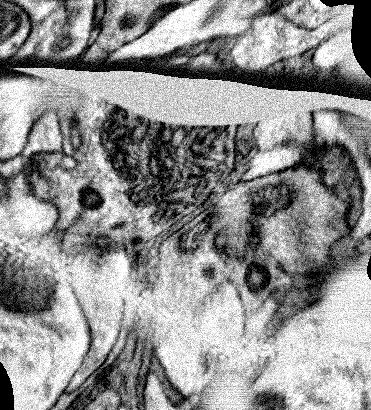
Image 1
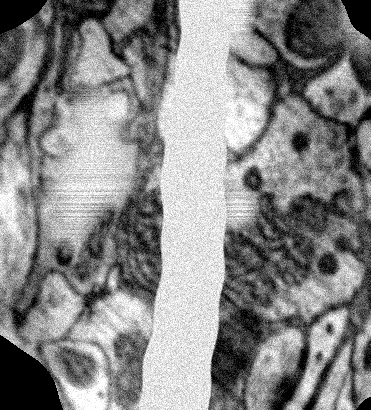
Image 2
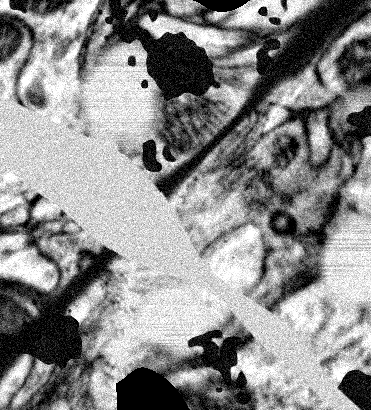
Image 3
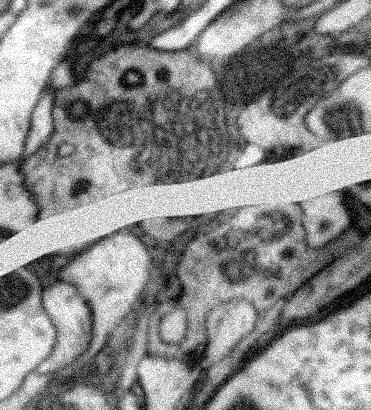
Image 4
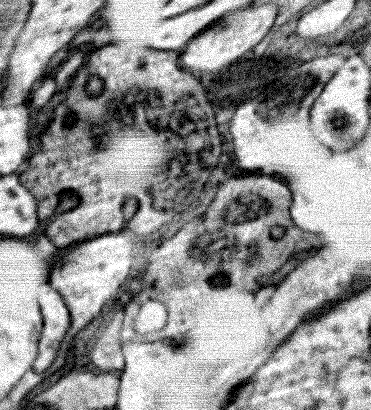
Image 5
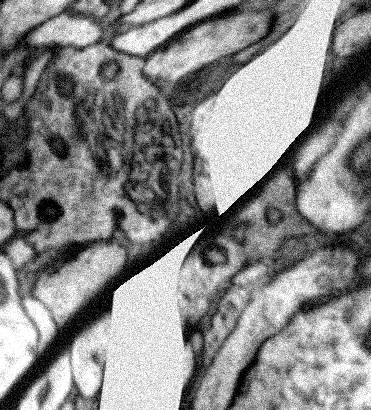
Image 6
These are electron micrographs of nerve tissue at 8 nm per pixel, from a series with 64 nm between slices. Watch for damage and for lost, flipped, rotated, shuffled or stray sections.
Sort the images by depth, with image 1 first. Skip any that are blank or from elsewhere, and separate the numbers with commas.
1, 3, 4, 2, 5, 6

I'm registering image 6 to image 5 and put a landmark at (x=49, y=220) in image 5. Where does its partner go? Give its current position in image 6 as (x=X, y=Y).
(x=33, y=232)

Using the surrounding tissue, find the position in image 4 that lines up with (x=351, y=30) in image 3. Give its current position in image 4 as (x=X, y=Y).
(x=340, y=97)

